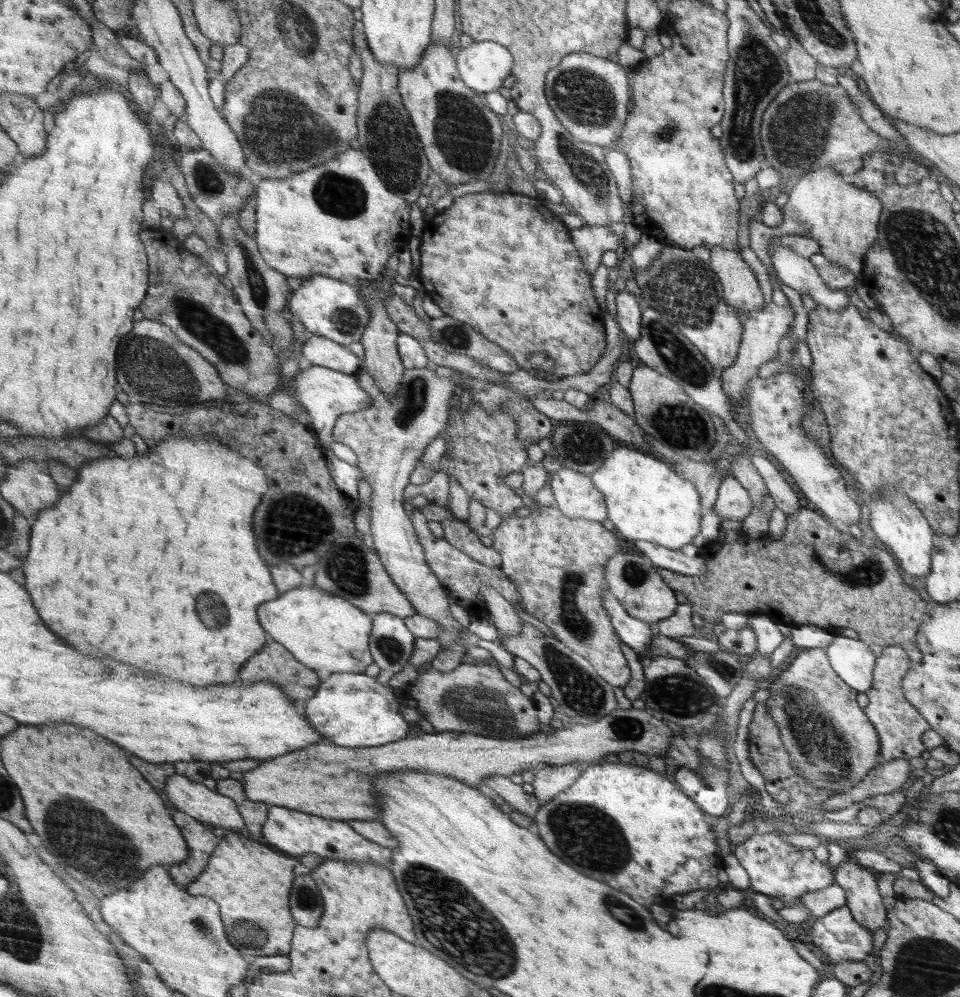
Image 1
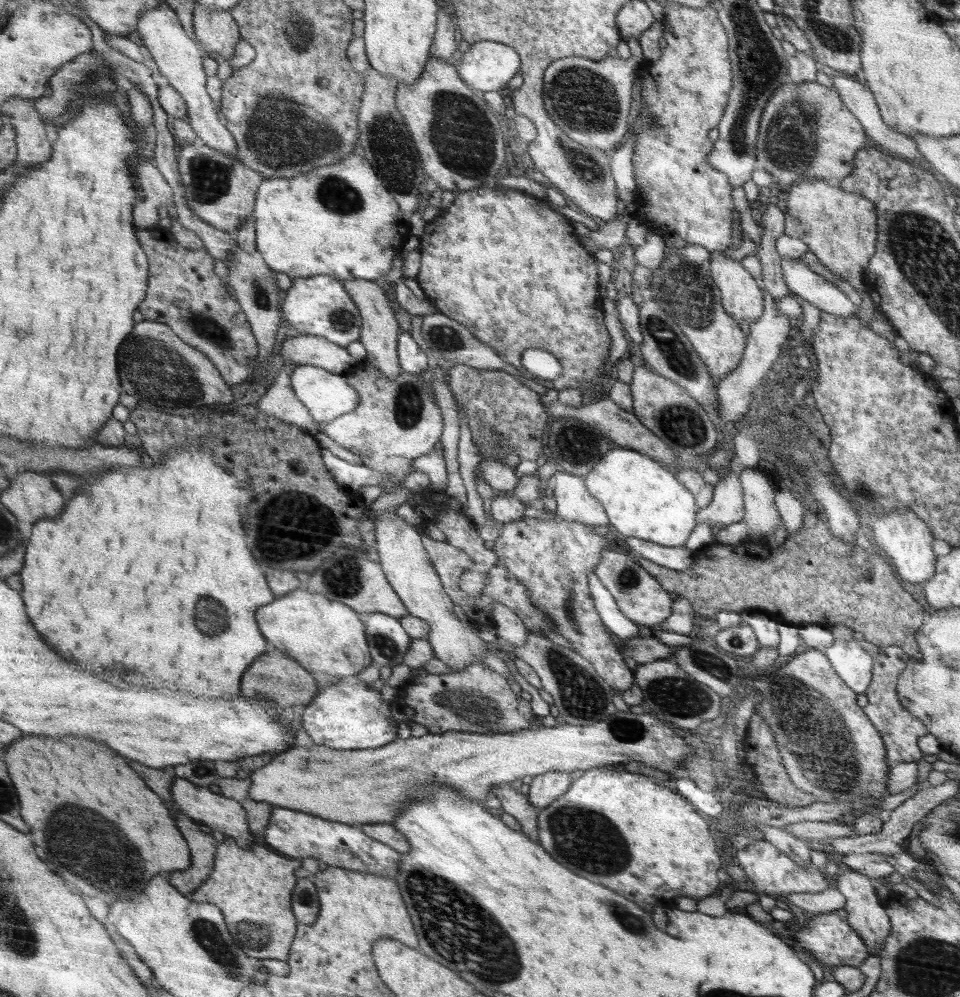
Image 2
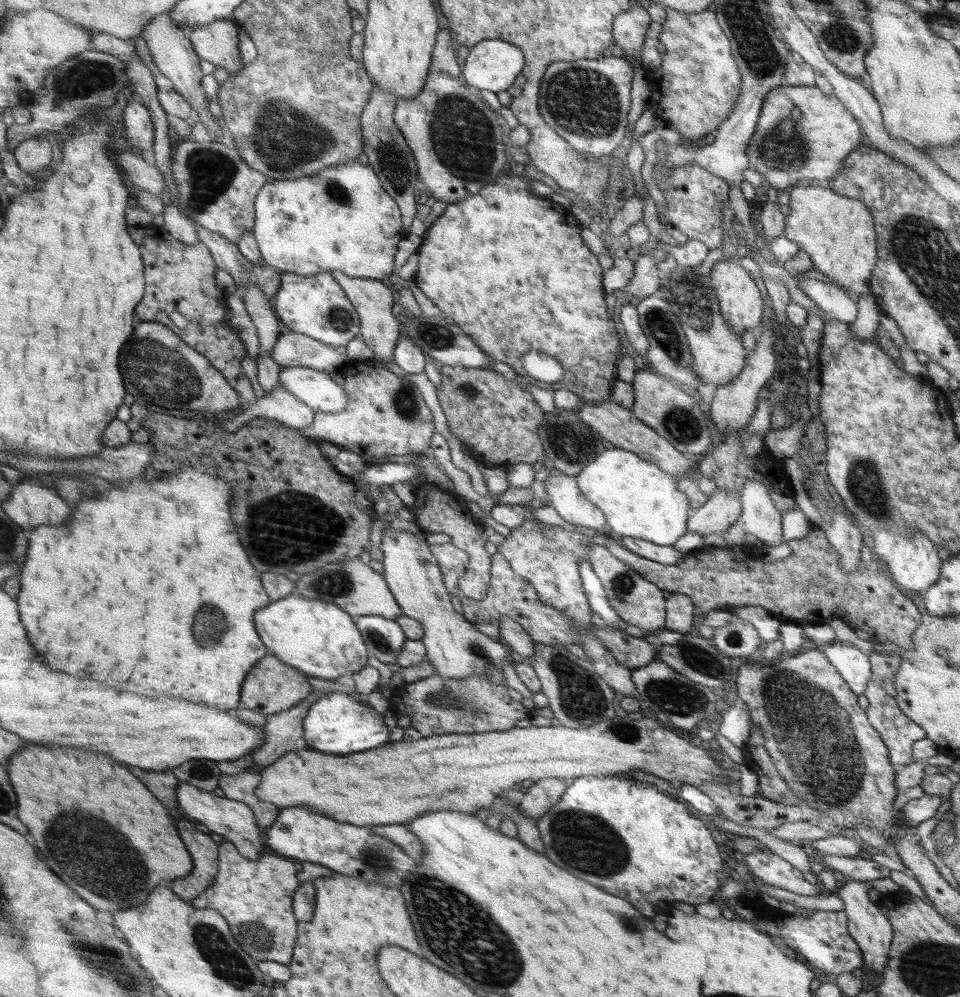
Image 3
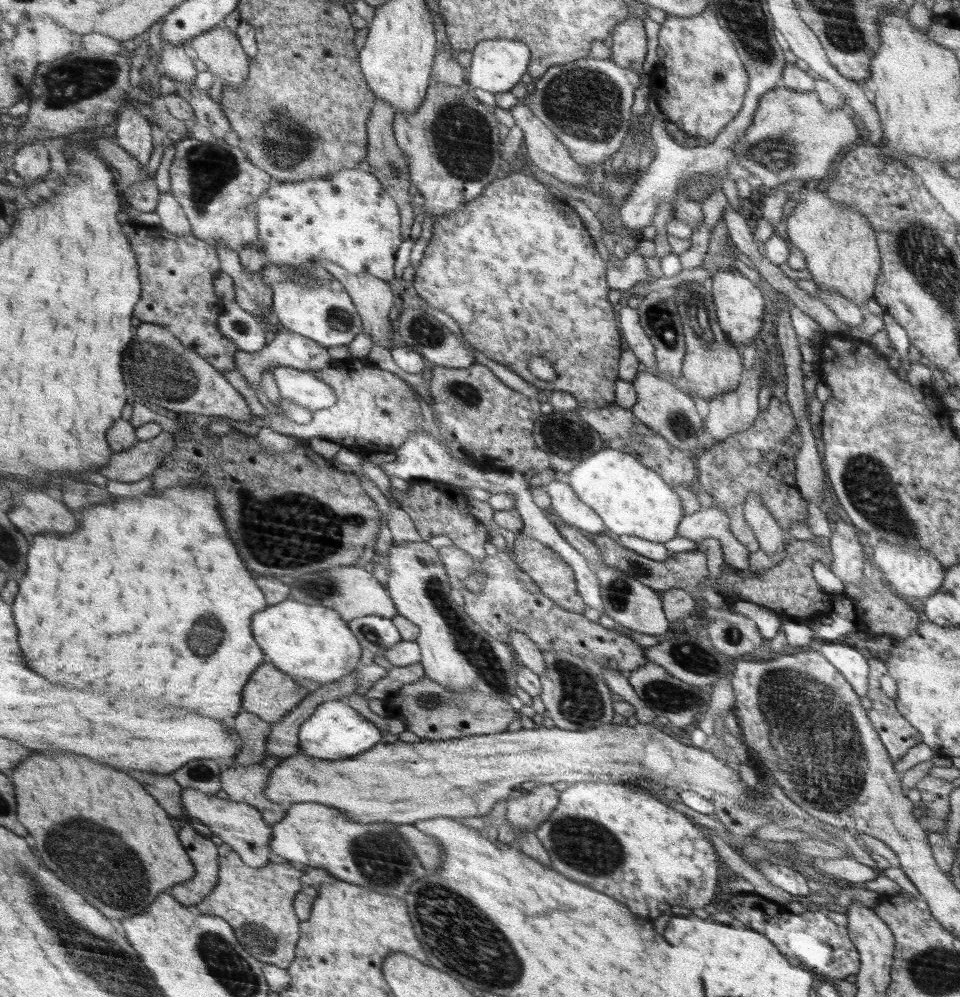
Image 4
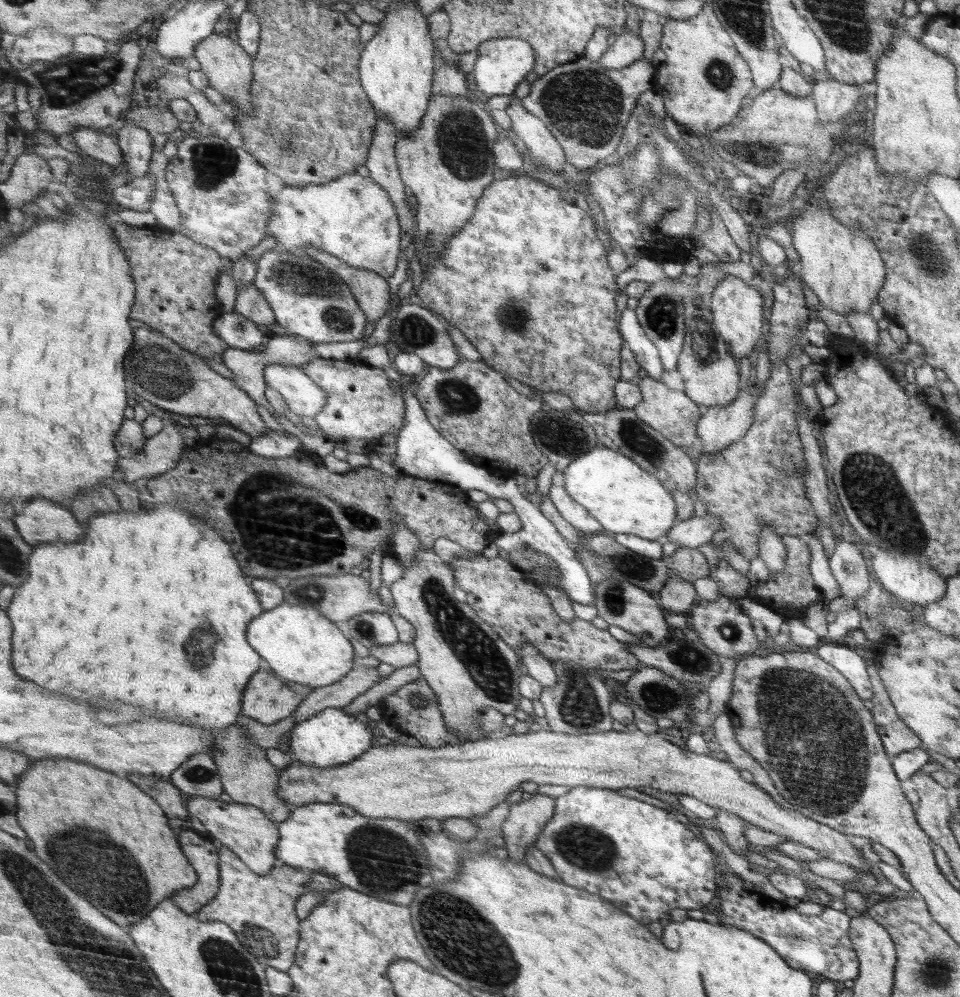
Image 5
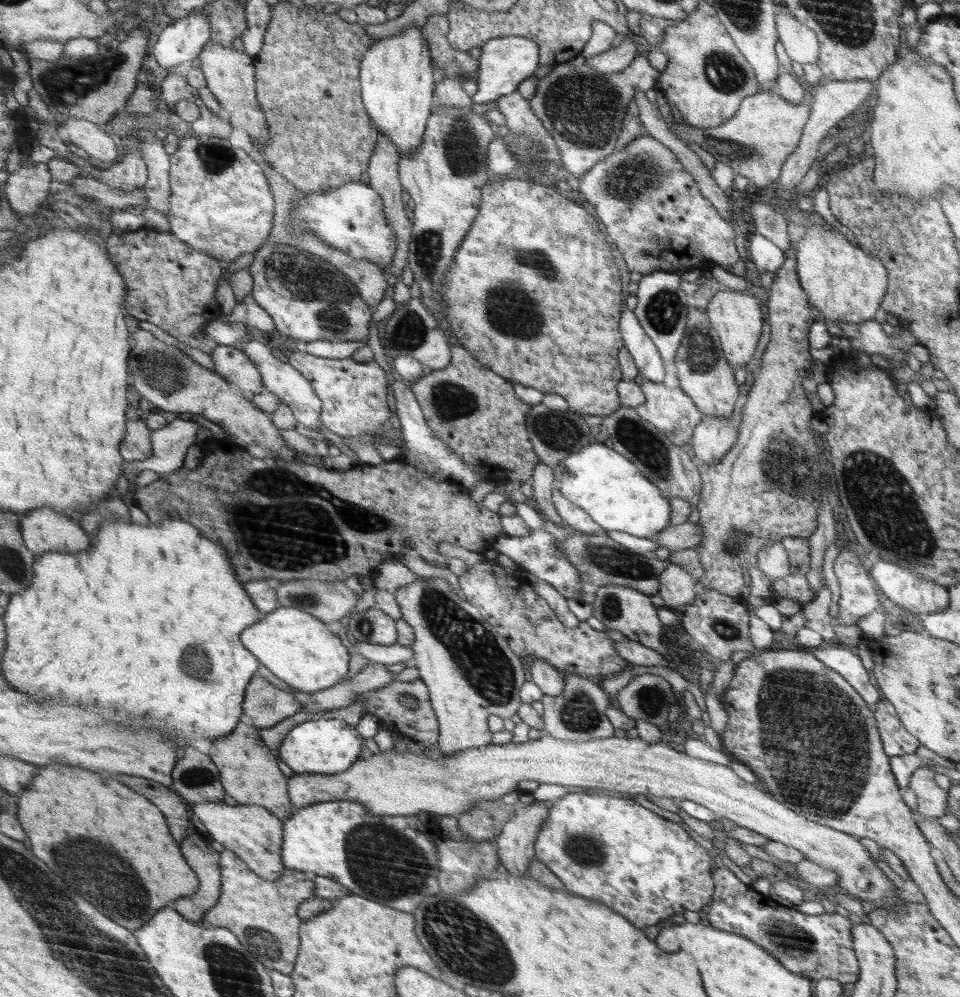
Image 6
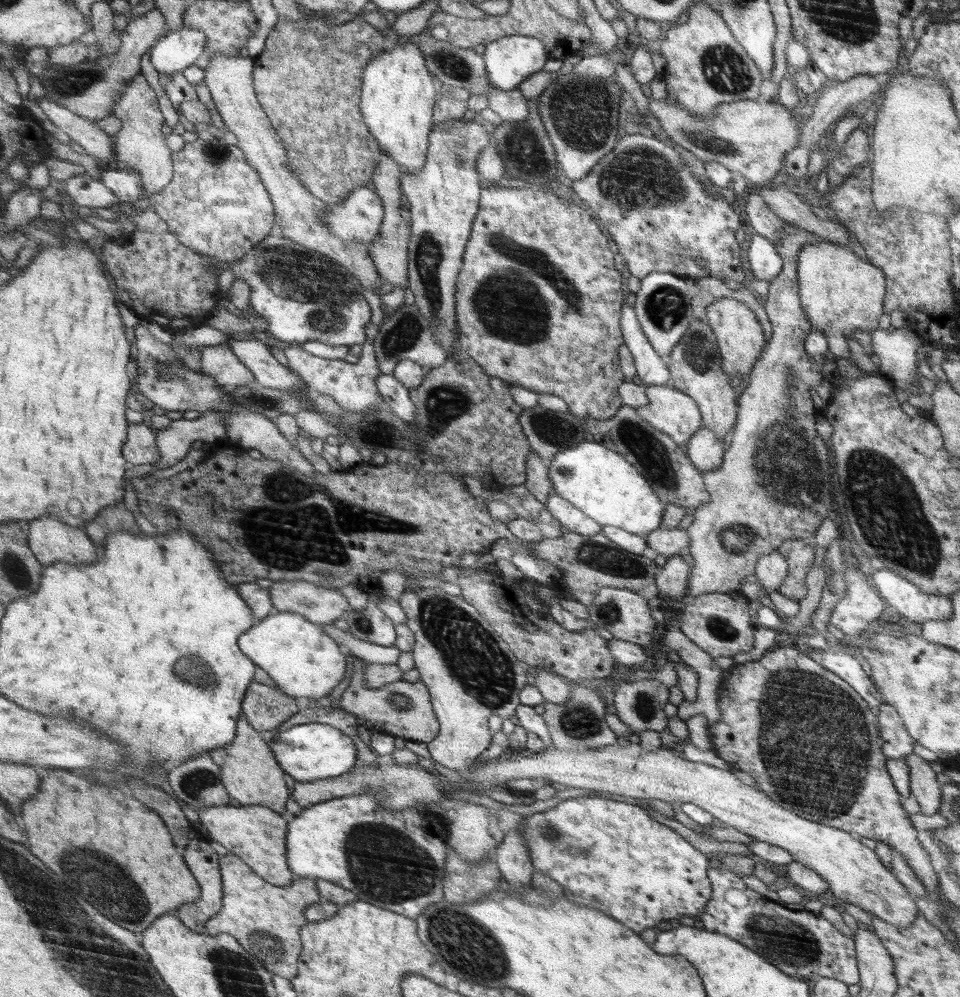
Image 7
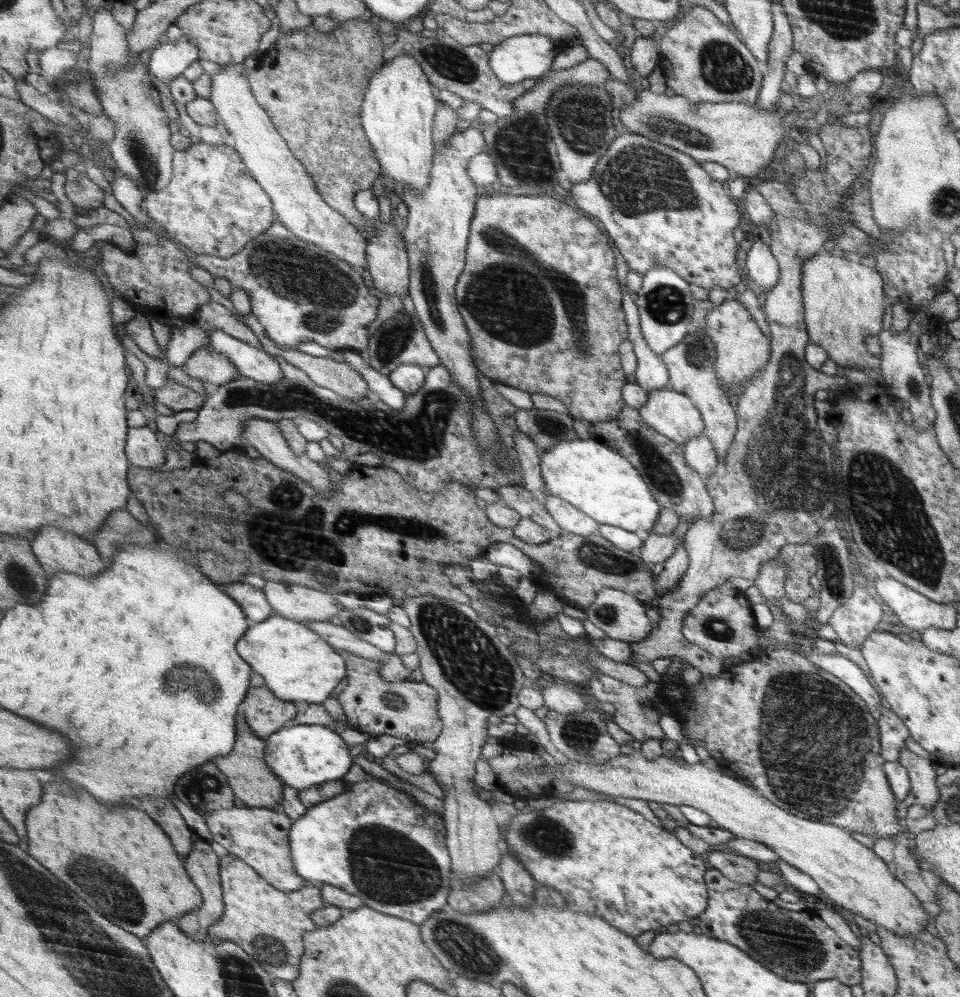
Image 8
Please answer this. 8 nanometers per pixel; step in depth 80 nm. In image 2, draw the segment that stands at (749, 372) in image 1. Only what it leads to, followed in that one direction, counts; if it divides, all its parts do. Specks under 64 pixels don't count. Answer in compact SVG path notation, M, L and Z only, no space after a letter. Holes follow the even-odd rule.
M768 306L764 314L756 322L750 322L750 335L747 340L747 350L743 353L741 363L728 375L720 379L716 387L719 397L718 416L721 422L736 422L744 418L744 412L750 408L750 394L762 382L766 374L770 374L772 362L778 360L780 344L788 338L790 330L790 317L778 310L777 306Z

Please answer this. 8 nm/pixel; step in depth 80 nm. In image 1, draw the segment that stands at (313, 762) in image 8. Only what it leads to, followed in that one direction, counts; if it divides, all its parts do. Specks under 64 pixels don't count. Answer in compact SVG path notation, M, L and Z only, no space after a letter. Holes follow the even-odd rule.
M363 673L332 674L326 681L319 685L315 697L308 700L305 714L311 725L323 734L323 742L332 742L336 746L380 746L389 742L396 742L406 738L406 732L412 731L412 724L400 716L398 702L394 700L389 684L380 684L377 678Z

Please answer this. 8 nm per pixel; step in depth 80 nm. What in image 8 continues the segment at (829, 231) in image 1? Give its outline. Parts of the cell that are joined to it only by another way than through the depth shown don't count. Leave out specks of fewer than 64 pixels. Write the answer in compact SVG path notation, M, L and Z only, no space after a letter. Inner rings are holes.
M835 250L814 254L803 262L803 304L806 308L807 330L810 334L810 342L819 344L826 350L827 358L834 360L837 366L842 368L868 369L876 373L876 366L881 360L874 358L864 344L868 336L876 336L882 330L882 316L886 310L886 298L882 292L883 275L876 269L861 265L854 256L849 253Z

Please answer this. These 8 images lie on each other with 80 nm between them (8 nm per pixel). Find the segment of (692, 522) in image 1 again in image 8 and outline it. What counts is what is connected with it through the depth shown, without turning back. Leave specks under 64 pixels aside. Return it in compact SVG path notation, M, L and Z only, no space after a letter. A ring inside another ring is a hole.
M594 438L558 442L542 450L540 468L545 490L596 519L600 525L644 532L654 528L662 512L640 473L617 452Z

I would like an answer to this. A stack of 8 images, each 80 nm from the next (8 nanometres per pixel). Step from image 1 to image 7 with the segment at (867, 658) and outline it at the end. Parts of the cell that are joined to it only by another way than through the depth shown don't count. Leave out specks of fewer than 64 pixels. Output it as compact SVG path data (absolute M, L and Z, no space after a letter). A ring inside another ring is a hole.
M829 648L828 650L812 650L812 658L816 658L815 662L854 686L869 706L880 707L882 694L878 694L878 688L872 684L868 674L860 668L860 664L854 656L850 656L846 652L832 652Z

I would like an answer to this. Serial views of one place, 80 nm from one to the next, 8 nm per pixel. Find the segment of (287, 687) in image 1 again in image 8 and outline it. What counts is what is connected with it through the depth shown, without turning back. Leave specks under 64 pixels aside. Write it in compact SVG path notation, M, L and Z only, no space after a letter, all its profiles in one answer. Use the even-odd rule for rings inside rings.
M264 686L248 690L247 701L240 710L246 715L248 726L262 739L289 725L298 716L295 702L280 699Z

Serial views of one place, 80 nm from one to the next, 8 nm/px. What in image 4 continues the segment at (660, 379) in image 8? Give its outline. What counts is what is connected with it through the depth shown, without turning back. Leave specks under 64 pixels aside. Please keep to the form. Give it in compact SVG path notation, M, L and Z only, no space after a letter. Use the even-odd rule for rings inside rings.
M624 304L620 311L620 326L628 348L636 355L639 362L644 363L647 372L660 374L654 344L639 321L638 311Z

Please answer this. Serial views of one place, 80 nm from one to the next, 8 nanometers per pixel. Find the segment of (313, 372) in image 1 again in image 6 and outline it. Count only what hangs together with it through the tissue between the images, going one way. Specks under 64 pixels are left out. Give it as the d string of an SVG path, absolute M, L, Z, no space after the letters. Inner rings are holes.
M260 340L244 341L238 348L240 348L244 354L247 354L247 357L255 364L255 367L260 373L264 388L273 392L279 400L282 400L290 407L297 422L310 429L316 429L322 426L320 415L322 413L323 401L319 395L315 393L314 387L305 375L300 374L300 371L296 370L291 363L286 363L273 357L271 349L260 342Z

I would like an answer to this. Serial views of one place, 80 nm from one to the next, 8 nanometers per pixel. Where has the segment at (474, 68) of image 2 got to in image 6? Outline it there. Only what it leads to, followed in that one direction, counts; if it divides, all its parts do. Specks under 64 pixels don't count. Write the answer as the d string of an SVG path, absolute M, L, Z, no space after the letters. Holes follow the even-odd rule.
M521 36L494 38L482 45L477 77L478 89L471 97L472 104L486 104L516 92L518 84L528 76L533 76L532 72L538 68L538 47L539 44L532 39Z

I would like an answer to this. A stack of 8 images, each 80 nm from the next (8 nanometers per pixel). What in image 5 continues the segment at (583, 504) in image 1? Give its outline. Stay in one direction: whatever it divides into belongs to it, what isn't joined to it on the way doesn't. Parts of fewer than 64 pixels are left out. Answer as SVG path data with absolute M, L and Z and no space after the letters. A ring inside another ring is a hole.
M551 485L548 491L550 500L555 504L557 511L584 535L604 533L606 530L588 511L587 507L576 502L563 486Z

